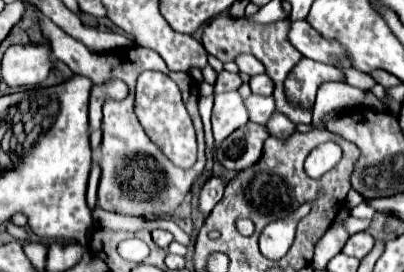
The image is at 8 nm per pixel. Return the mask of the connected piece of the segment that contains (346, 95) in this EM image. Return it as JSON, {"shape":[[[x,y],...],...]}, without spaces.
{"shape":[[[338,81],[322,83],[322,87],[318,89],[314,111],[312,111],[312,127],[316,127],[320,123],[320,119],[324,115],[328,115],[330,111],[362,105],[364,97],[366,97],[364,89],[352,87],[348,83],[338,83]]]}

